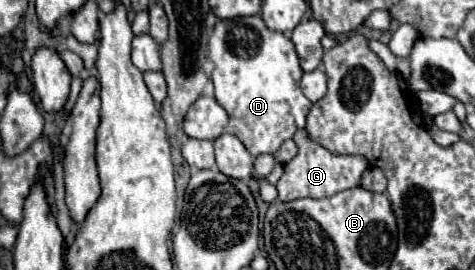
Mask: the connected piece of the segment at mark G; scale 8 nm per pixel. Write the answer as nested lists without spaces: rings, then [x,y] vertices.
[[[299,129],[293,137],[297,143],[297,155],[285,163],[285,171],[281,179],[277,181],[277,191],[279,191],[279,201],[295,201],[303,197],[331,197],[333,193],[345,191],[345,189],[355,189],[361,185],[361,175],[369,167],[363,157],[355,155],[333,155],[325,147],[317,145],[305,129]]]

